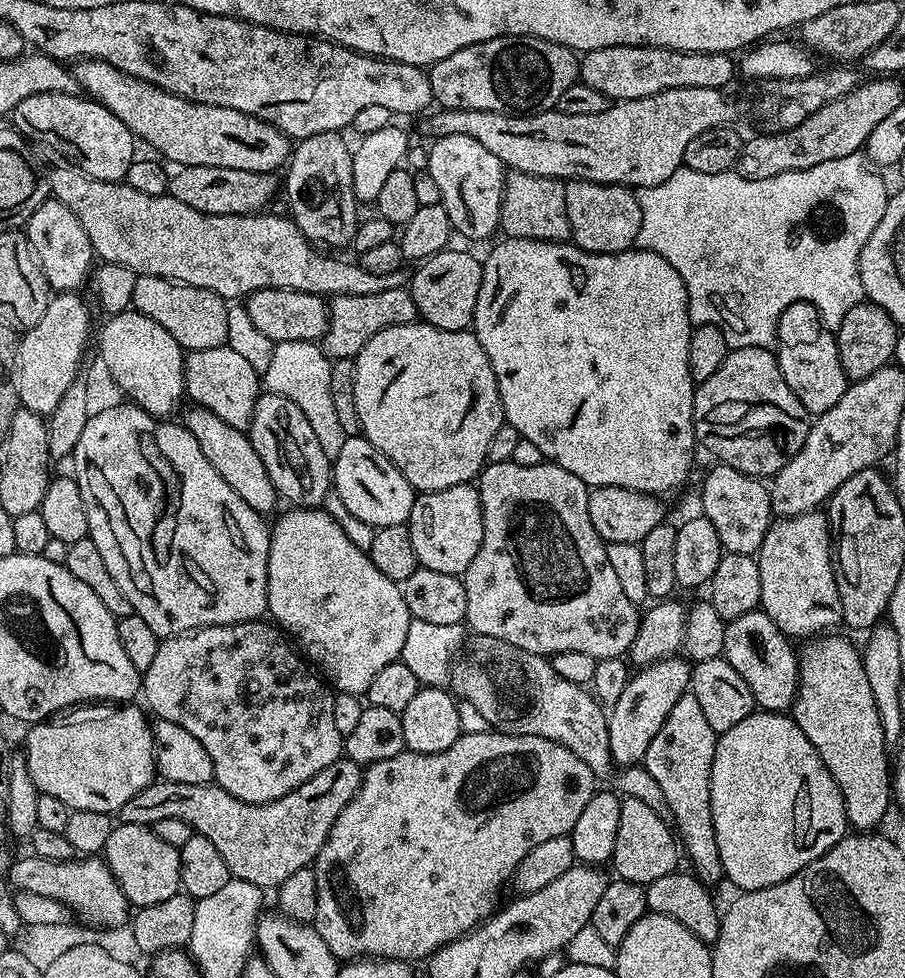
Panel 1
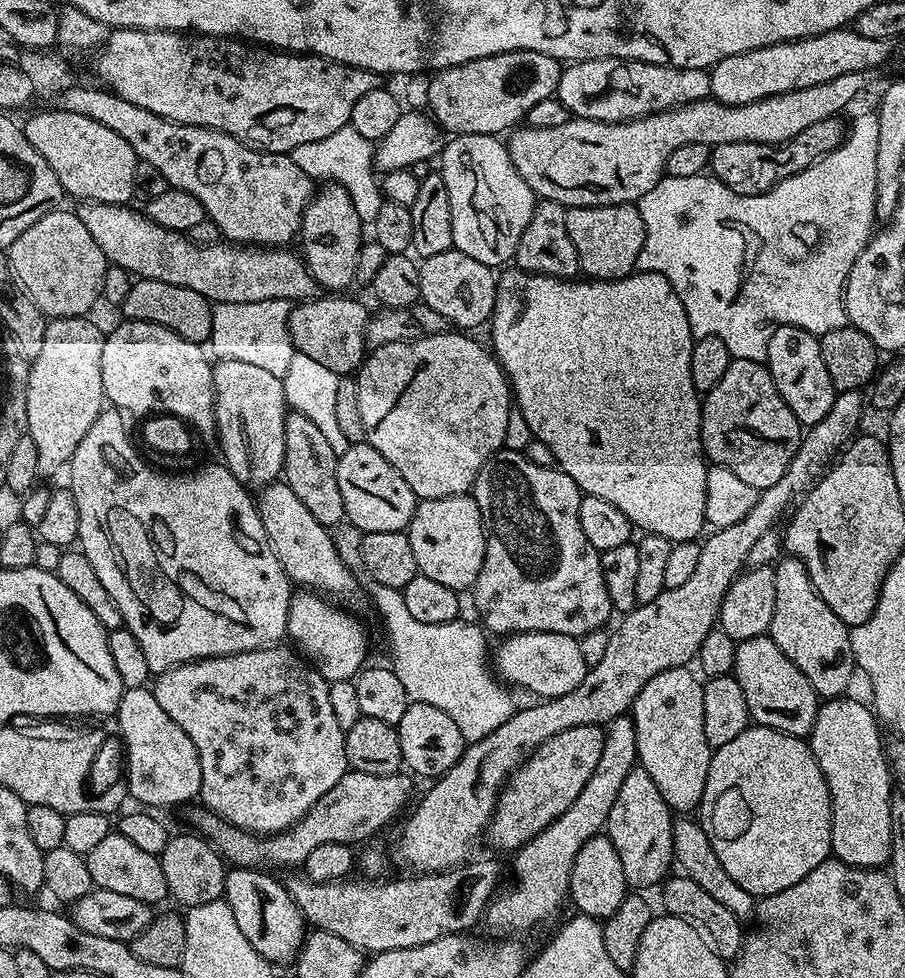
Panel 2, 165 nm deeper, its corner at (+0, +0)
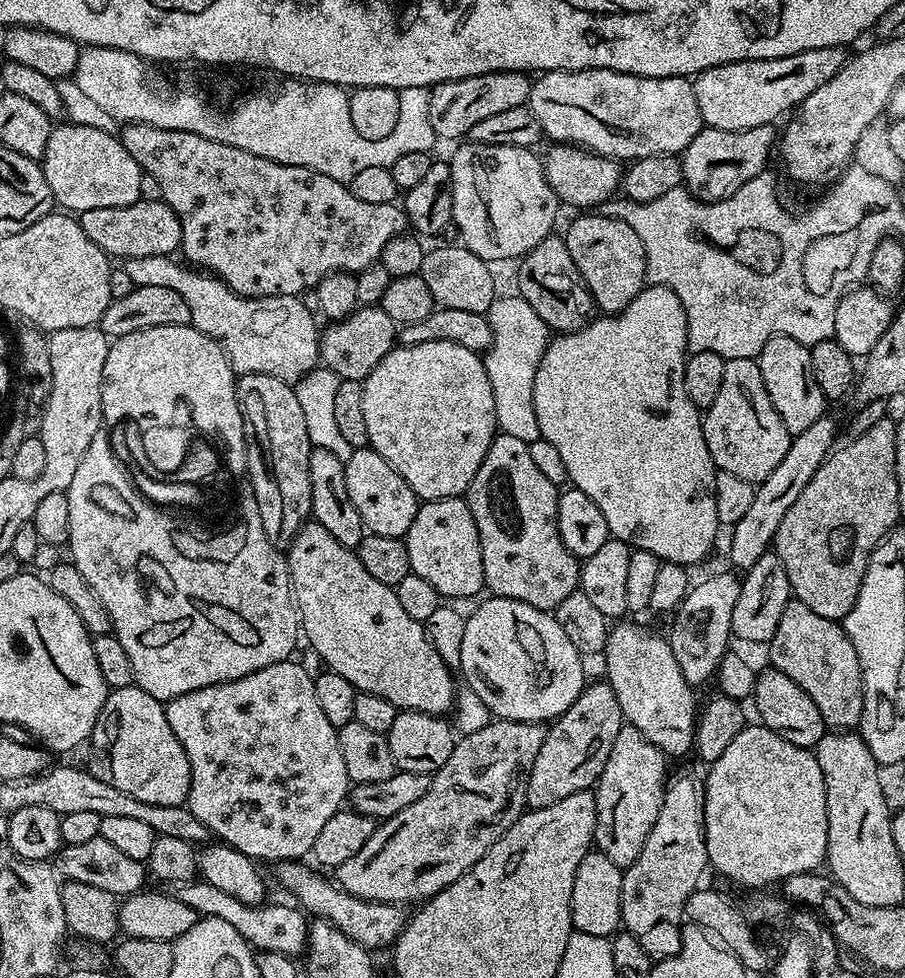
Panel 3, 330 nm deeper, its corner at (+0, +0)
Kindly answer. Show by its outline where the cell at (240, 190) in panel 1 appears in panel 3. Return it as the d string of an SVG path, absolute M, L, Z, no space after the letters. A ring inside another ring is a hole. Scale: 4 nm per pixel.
M135 200L130 206L114 206L102 210L86 210L78 216L86 238L94 242L110 258L120 256L121 261L130 258L150 258L151 256L172 256L181 247L182 226L178 214L166 201Z

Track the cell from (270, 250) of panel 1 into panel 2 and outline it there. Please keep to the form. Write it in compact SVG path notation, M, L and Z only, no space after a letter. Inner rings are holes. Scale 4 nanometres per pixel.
M89 200L75 209L76 217L86 226L90 238L98 242L98 250L109 262L109 265L132 273L133 277L154 282L170 282L170 286L186 286L186 290L195 290L211 300L213 305L226 302L264 302L266 300L287 300L303 302L315 297L318 292L316 279L308 273L308 266L299 255L296 256L287 247L270 248L267 246L245 246L231 242L220 244L195 244L191 235L168 230L158 226L145 216L143 211L132 209L123 204L107 204Z

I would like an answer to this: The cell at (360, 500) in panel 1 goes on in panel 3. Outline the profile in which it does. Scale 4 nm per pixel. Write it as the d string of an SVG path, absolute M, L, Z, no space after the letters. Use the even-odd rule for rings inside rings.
M369 446L352 451L350 458L344 461L344 473L350 502L354 502L358 509L365 529L371 534L404 537L410 530L410 522L414 522L418 501L414 490L406 486L398 470L394 470L394 466L390 466L390 462L382 458L382 454Z

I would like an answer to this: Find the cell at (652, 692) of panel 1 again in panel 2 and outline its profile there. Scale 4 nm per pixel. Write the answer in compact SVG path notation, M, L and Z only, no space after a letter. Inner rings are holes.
M631 715L614 718L606 725L598 766L594 766L594 774L590 774L590 782L586 782L582 794L574 798L574 803L570 805L570 810L566 810L566 814L554 818L554 822L550 822L546 830L530 838L530 842L516 849L511 857L513 884L505 883L497 891L488 901L488 907L482 917L483 923L488 923L490 931L524 932L535 924L546 923L563 906L564 900L566 904L569 899L568 883L574 858L590 838L605 831L622 781L632 768L637 767L637 754L638 738Z

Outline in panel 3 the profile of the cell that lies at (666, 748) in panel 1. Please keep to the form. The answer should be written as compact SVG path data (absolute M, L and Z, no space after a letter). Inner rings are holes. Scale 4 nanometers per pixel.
M616 622L611 625L608 633L608 641L602 653L602 661L604 660L604 668L608 671L606 682L614 690L614 694L618 694L618 706L622 706L622 714L627 723L633 724L641 734L650 742L654 742L654 746L658 746L658 750L664 753L665 757L684 756L693 751L696 743L696 721L698 719L698 704L696 706L696 696L693 685L686 682L686 678L682 678L682 670L678 670L678 658L674 658L674 650L670 650L667 639L663 635L660 636L656 632L651 632L648 628L643 628L640 624L620 624L624 622Z

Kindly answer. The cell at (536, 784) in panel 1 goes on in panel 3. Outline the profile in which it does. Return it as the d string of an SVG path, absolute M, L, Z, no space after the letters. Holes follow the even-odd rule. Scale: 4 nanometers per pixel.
M607 682L589 683L582 689L570 710L566 710L557 720L551 721L550 727L544 733L538 758L534 758L534 766L528 775L527 807L545 808L554 802L562 802L562 798L570 798L570 794L589 791L599 780L606 766L606 758L610 758L610 746L614 746L614 738L618 738L618 730L625 722L622 706L618 706L618 694L614 694Z

